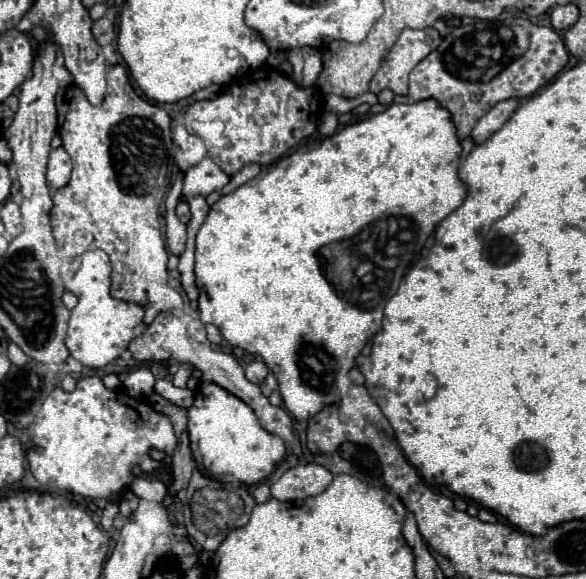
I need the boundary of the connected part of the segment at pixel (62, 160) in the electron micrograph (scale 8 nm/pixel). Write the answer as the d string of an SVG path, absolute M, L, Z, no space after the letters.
M63 147L53 149L49 155L49 165L47 165L47 183L53 189L61 189L69 183L71 177L71 159Z

